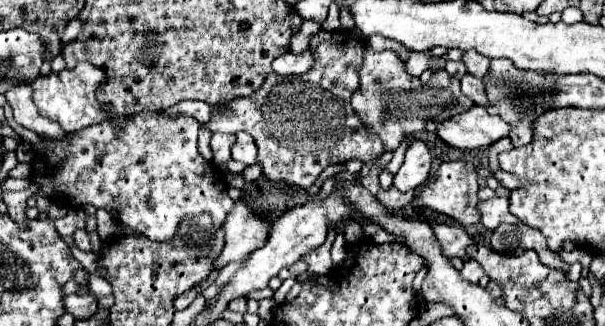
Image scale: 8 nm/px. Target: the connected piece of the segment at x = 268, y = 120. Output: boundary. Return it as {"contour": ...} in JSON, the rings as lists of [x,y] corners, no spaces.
{"contour":[[[346,29],[332,33],[320,31],[310,41],[310,47],[316,53],[316,61],[306,73],[288,77],[270,73],[254,95],[230,101],[230,109],[206,125],[210,131],[244,131],[252,135],[264,175],[274,181],[284,179],[288,185],[302,189],[308,189],[330,165],[350,159],[374,163],[384,153],[382,141],[370,137],[370,133],[362,129],[358,115],[350,109],[350,97],[358,87],[364,39]]]}

